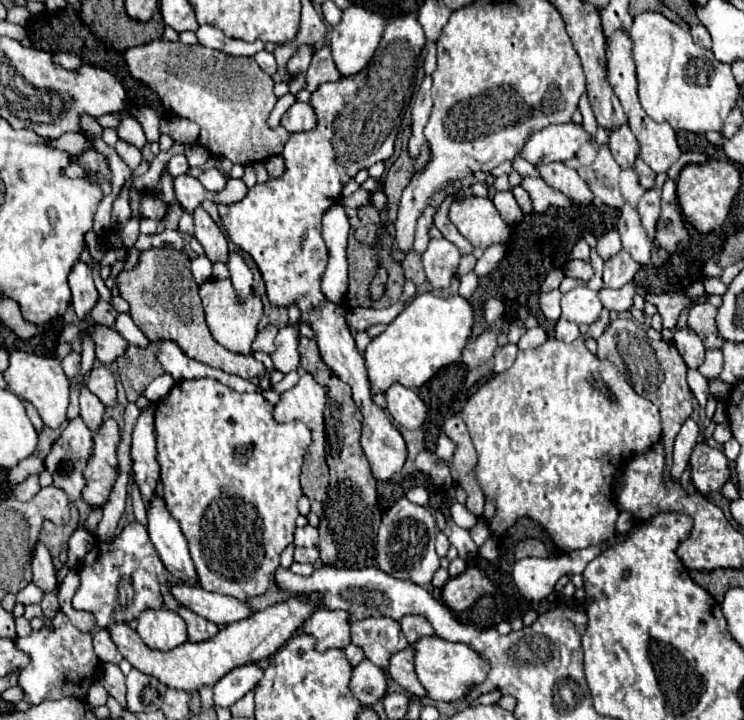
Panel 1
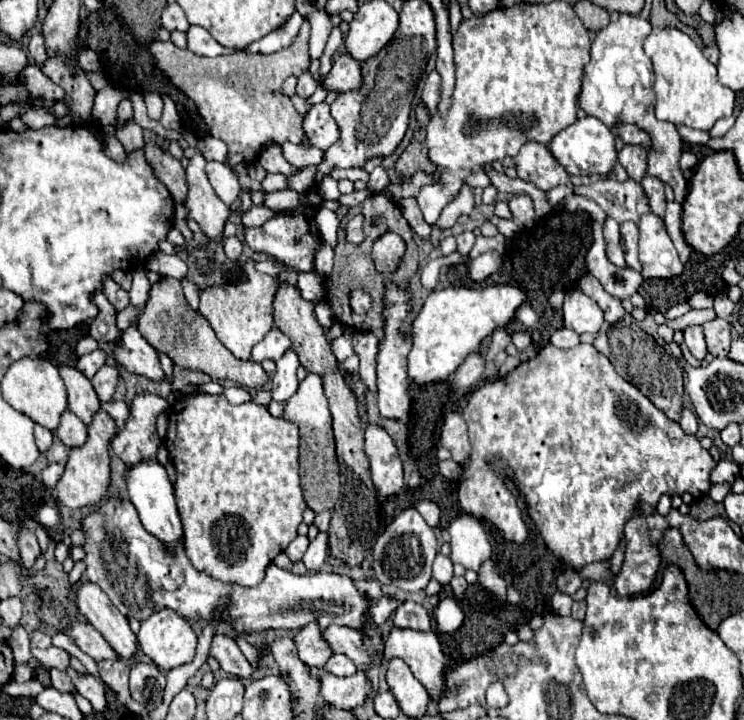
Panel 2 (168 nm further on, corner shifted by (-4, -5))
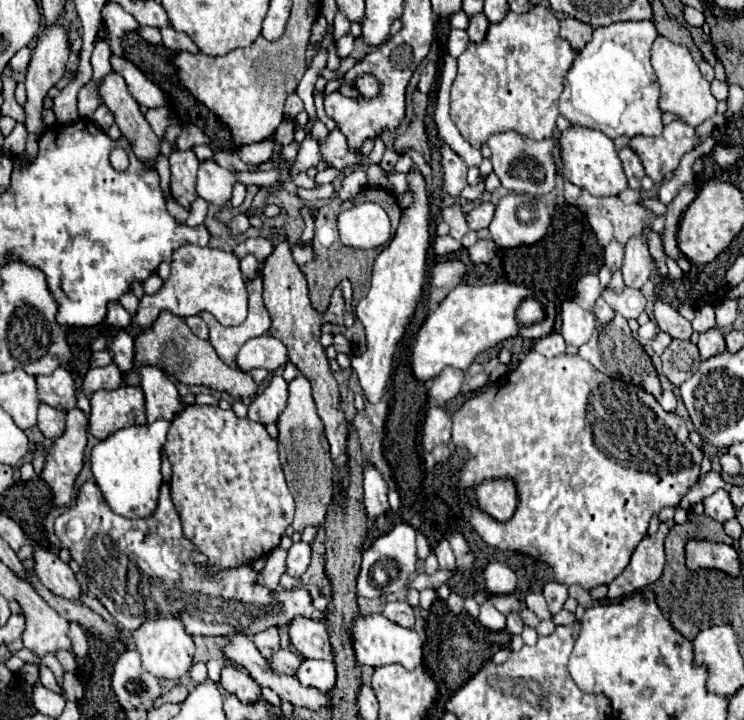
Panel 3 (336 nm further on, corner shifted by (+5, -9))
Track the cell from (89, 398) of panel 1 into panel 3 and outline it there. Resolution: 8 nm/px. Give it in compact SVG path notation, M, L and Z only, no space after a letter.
M56 368L48 376L36 376L38 382L38 396L44 404L50 404L52 408L58 408L62 412L70 412L70 408L76 408L76 382L72 374L66 368Z

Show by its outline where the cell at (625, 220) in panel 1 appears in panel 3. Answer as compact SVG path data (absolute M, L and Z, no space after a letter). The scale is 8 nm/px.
M612 240L606 248L604 248L604 264L610 266L610 270L618 270L622 266L624 260L624 244L618 244L618 240Z

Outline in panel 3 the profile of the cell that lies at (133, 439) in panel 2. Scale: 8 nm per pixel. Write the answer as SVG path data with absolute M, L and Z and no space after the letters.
M120 386L116 390L98 390L94 392L90 404L90 434L98 440L112 436L118 428L146 424L142 388Z

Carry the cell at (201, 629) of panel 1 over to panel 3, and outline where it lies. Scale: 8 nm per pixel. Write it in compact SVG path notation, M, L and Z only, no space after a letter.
M226 664L222 668L220 684L222 684L222 688L226 692L238 696L242 702L254 702L254 700L258 700L262 696L260 688L252 680L252 676L246 670L242 670L242 668L234 666L234 664Z

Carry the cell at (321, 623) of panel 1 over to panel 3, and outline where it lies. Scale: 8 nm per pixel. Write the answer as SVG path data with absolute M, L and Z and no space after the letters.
M284 648L284 650L278 650L268 662L280 674L294 674L300 668L302 658L298 656L298 652L294 652L294 648Z

